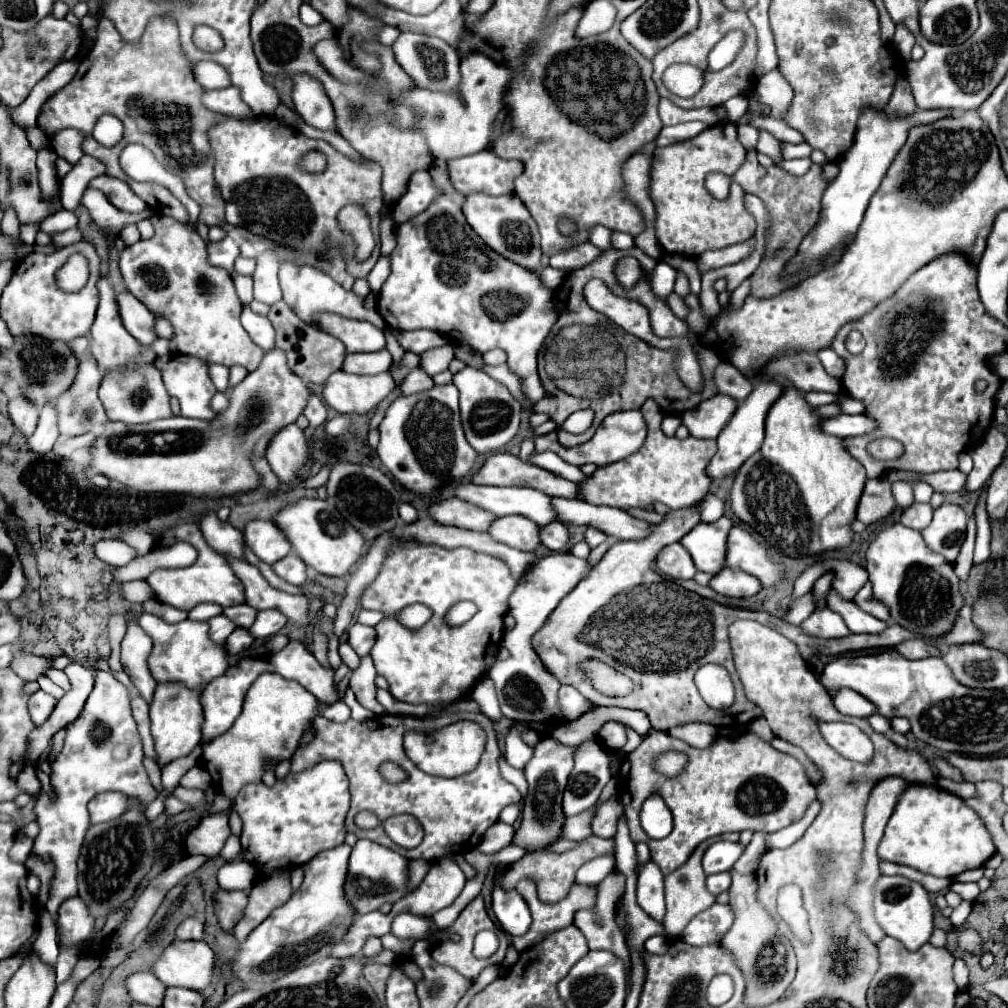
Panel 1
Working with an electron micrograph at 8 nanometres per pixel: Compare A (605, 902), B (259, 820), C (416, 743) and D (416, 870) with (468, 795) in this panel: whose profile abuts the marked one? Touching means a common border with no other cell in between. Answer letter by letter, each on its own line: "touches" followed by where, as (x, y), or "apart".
A: apart
B: touches (347, 777)
C: touches (439, 729)
D: touches (421, 858)

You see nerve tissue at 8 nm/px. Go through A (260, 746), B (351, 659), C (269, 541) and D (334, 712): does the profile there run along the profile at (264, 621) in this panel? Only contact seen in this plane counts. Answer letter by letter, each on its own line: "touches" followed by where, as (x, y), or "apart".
A: apart
B: apart
C: apart
D: apart

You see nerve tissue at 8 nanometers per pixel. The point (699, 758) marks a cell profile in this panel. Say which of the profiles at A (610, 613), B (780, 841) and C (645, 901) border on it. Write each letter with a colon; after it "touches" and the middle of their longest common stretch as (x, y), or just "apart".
A: touches (660, 730)
B: touches (793, 822)
C: touches (658, 866)

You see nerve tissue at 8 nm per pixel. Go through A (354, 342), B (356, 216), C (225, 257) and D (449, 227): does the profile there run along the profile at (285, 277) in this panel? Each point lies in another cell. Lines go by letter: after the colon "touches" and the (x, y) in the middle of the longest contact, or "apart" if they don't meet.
A: touches (347, 317)
B: apart
C: apart
D: touches (381, 317)

